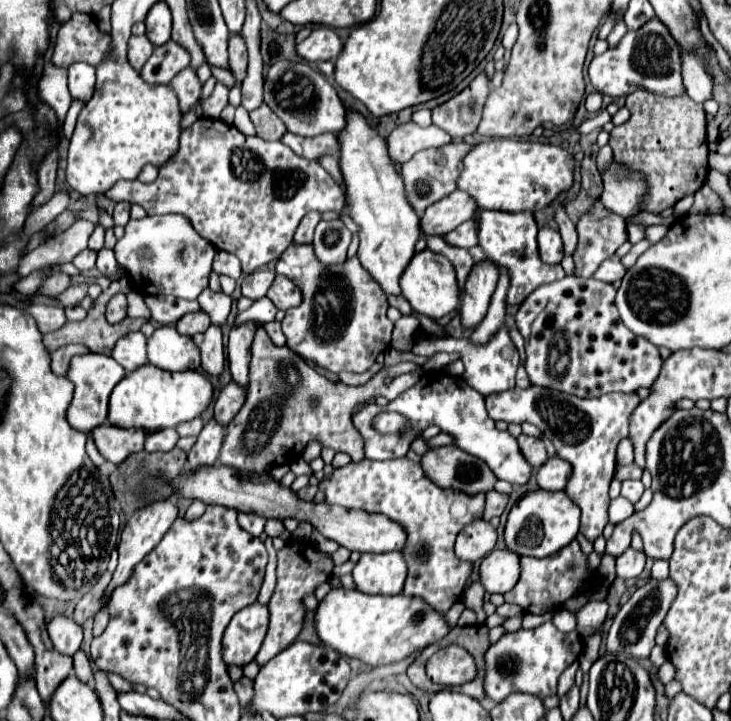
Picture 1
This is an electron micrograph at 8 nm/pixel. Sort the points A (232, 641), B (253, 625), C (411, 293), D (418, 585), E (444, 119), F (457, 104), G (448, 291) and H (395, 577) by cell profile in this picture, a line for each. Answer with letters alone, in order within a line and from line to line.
A B
C G
D
E F
H

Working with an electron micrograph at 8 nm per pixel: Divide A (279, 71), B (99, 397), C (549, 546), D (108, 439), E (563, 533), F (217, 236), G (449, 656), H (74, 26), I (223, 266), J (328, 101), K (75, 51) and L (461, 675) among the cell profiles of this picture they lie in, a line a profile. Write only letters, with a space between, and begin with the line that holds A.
A J
B
C E
D
F
G L
H K
I

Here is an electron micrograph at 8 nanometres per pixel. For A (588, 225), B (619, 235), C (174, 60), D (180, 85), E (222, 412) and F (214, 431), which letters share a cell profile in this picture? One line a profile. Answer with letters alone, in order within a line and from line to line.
A B
C
D
E
F

